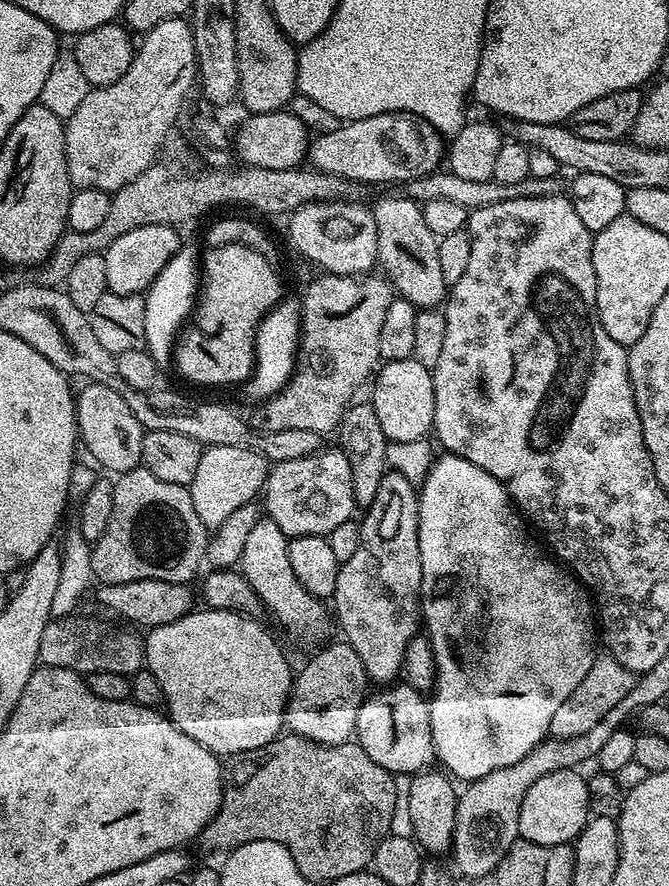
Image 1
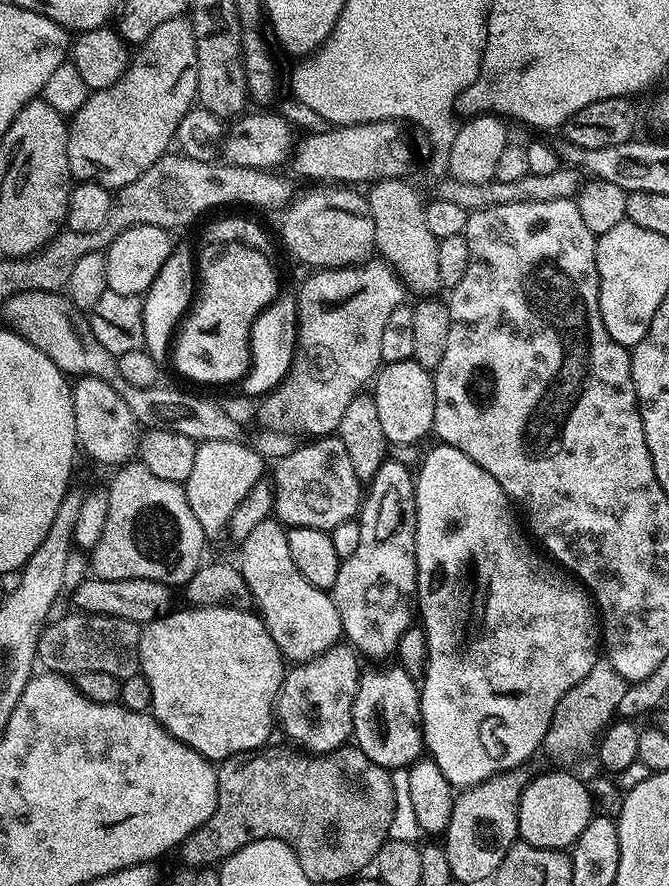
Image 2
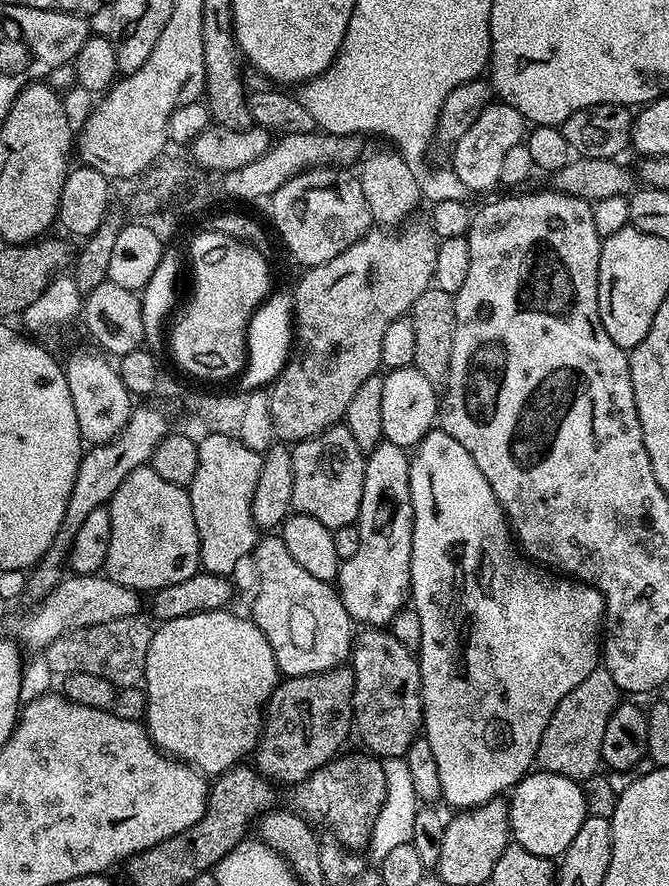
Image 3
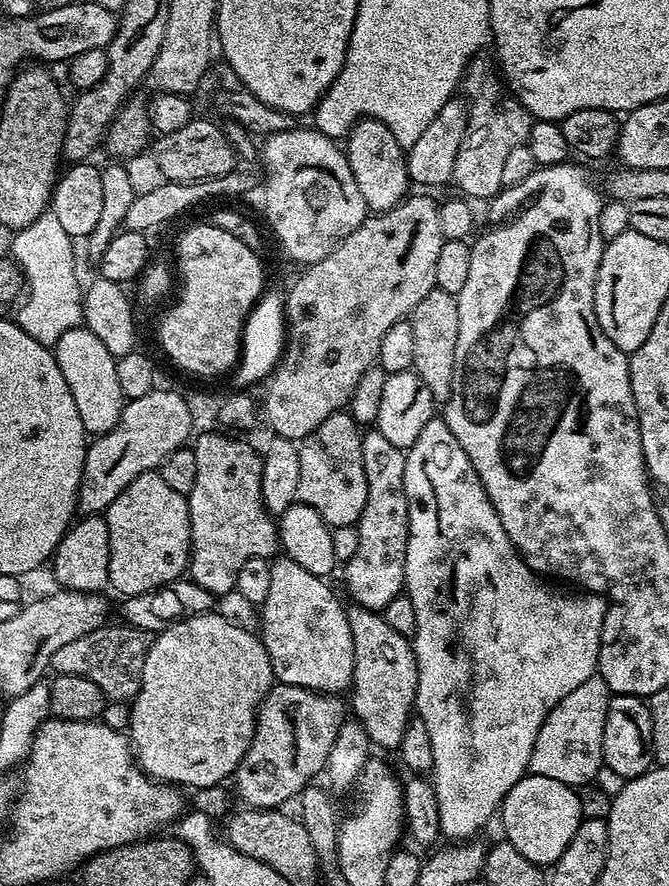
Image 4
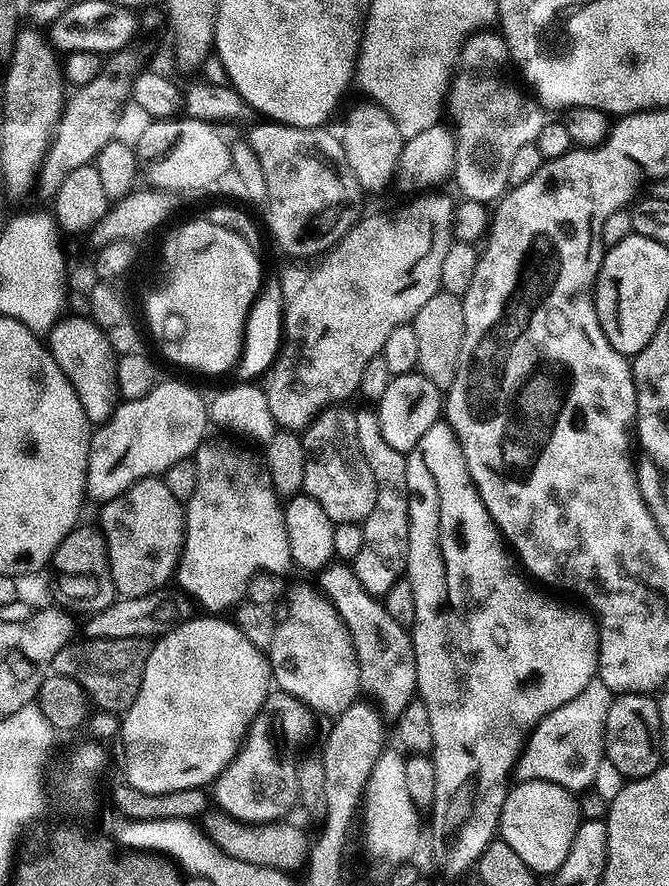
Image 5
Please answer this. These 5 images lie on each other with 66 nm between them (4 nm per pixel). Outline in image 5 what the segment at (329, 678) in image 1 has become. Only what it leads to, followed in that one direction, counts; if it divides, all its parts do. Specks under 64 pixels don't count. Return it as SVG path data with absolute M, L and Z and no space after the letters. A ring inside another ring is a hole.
M279 690L269 691L236 757L211 785L210 796L215 807L249 824L270 823L287 817L287 812L297 807L300 795L296 781L298 760L292 757L287 744L294 743L303 734L304 728L311 726L312 716L313 709L297 696Z

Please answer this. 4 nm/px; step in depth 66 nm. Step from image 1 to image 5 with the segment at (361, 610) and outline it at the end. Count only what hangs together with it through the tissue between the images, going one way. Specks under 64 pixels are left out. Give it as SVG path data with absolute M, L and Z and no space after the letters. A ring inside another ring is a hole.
M362 410L356 412L356 421L358 422L358 446L362 450L362 458L366 458L366 466L370 466L370 474L374 474L374 486L376 487L376 497L374 498L374 510L370 510L370 514L362 521L364 529L362 530L362 550L358 554L356 560L351 561L350 567L353 572L356 573L358 582L362 582L362 586L366 591L374 597L383 598L390 586L394 586L394 582L398 582L405 575L408 567L408 543L410 542L410 514L408 513L408 483L406 482L406 466L408 465L407 455L398 450L394 450L394 446L390 446L390 442L386 442L386 438L382 434L382 426L380 425L380 417L375 411L362 412Z

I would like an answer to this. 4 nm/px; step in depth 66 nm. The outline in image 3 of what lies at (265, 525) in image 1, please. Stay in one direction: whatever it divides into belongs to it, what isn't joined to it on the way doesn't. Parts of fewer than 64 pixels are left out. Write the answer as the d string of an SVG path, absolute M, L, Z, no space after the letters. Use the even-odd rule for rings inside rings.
M264 534L257 539L250 557L256 567L256 597L250 619L266 634L274 650L276 667L285 677L309 676L341 667L354 647L354 622L342 606L340 593L329 581L319 580L294 562L286 542L279 534Z

